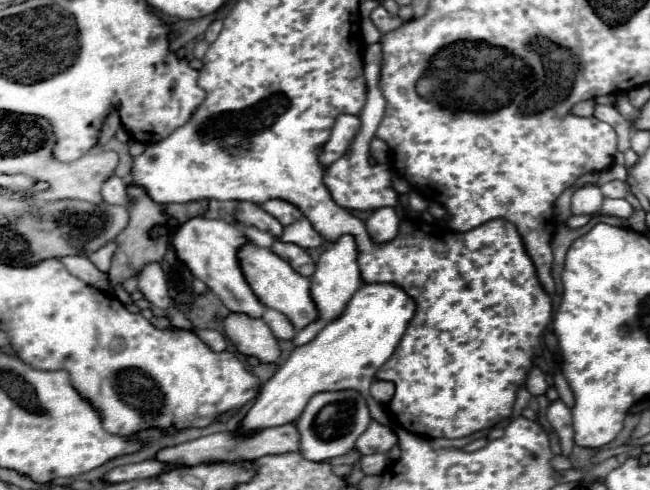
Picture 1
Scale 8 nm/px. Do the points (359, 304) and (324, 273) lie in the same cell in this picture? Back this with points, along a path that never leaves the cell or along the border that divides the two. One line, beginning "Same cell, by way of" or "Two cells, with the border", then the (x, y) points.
Two cells, with the border (315, 338), (331, 320), (341, 316), (345, 306), (353, 297), (353, 294), (362, 286), (363, 282)

